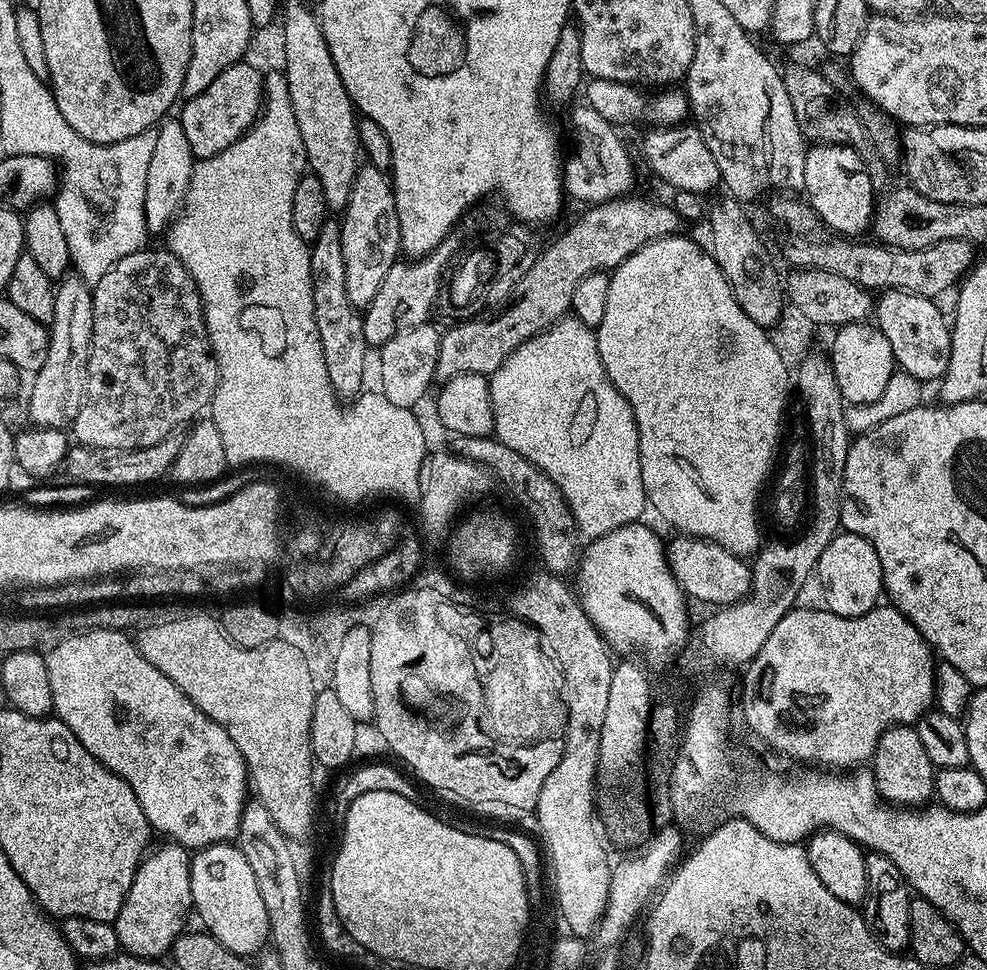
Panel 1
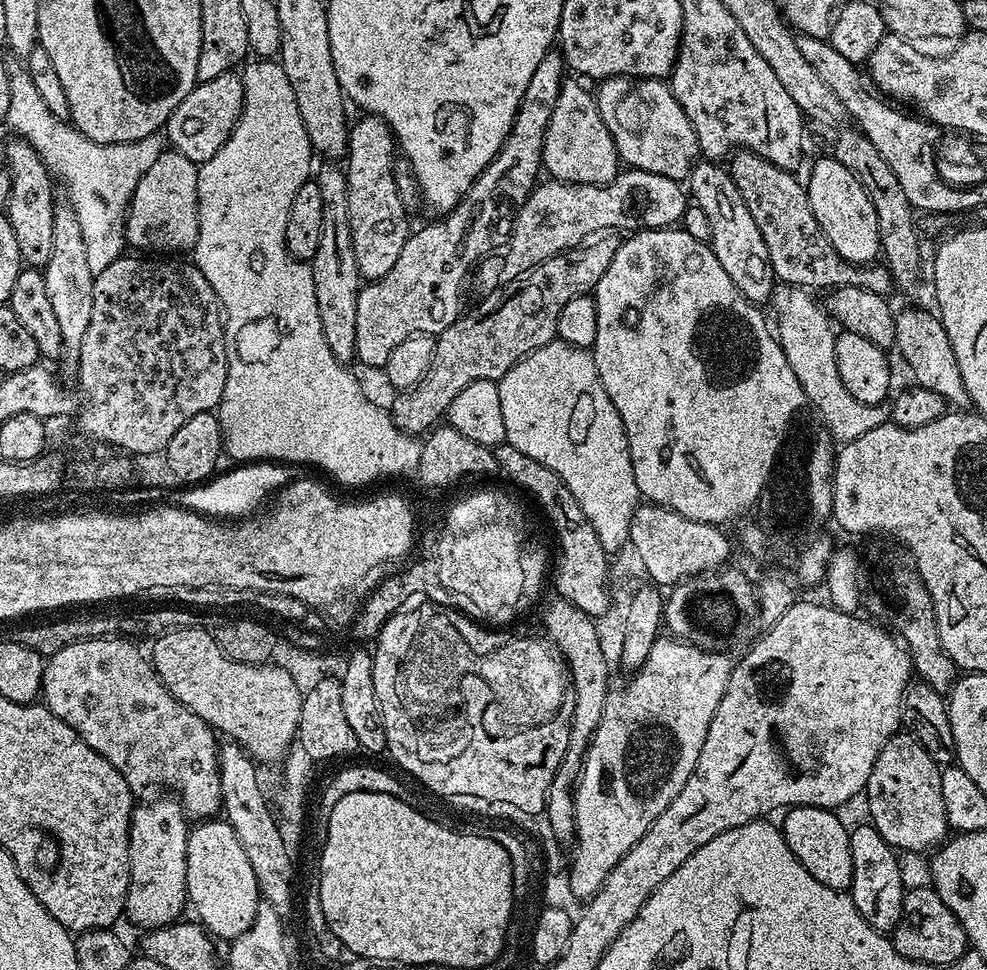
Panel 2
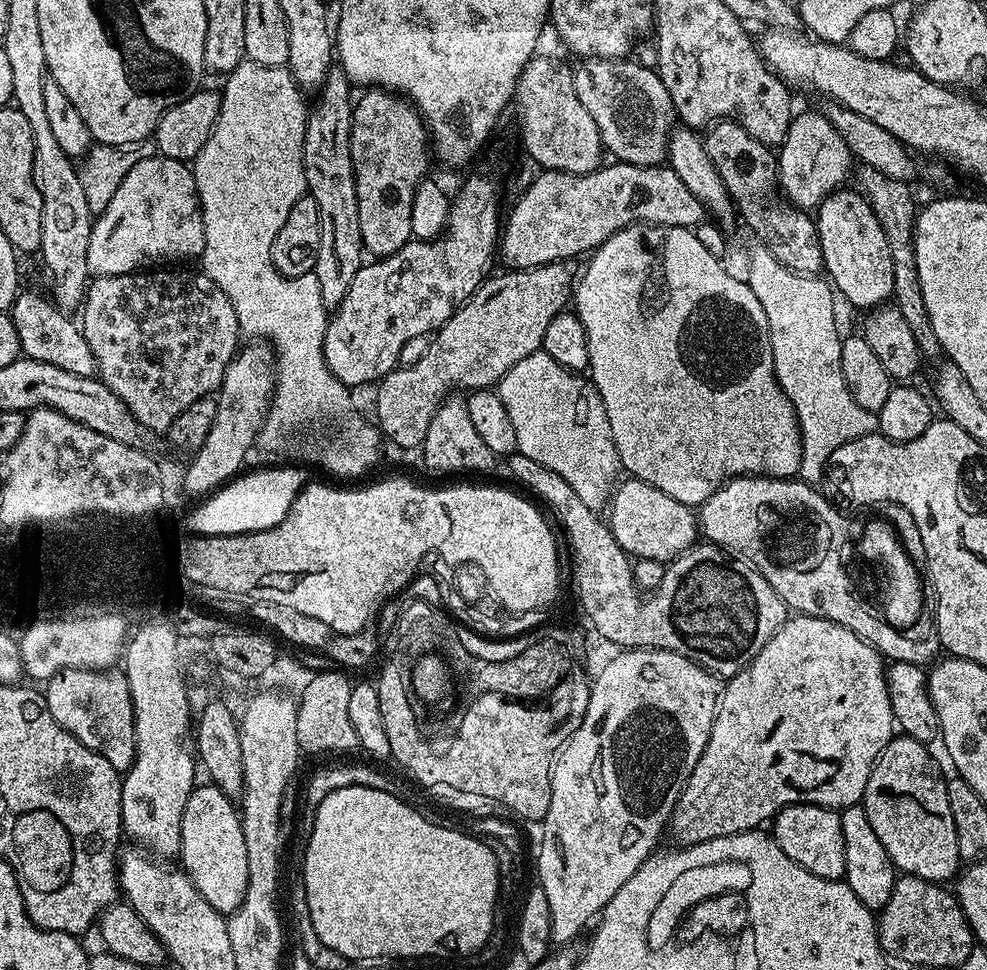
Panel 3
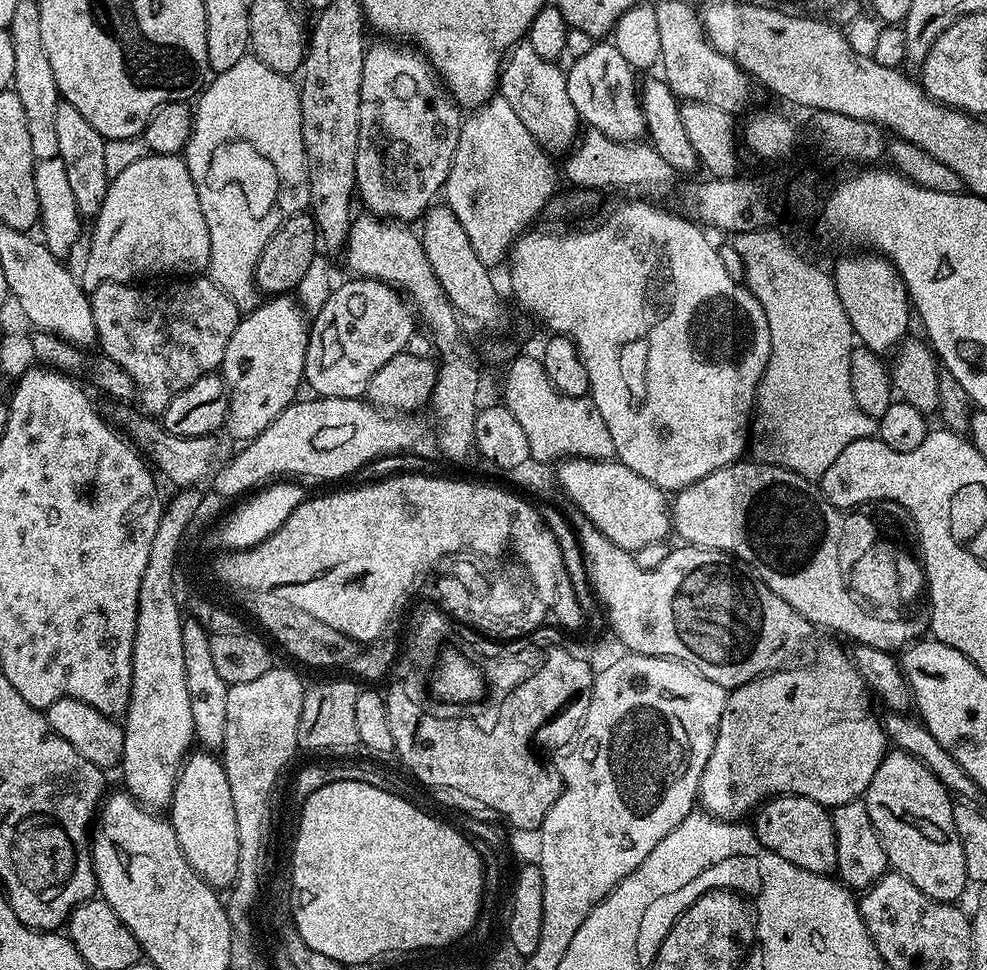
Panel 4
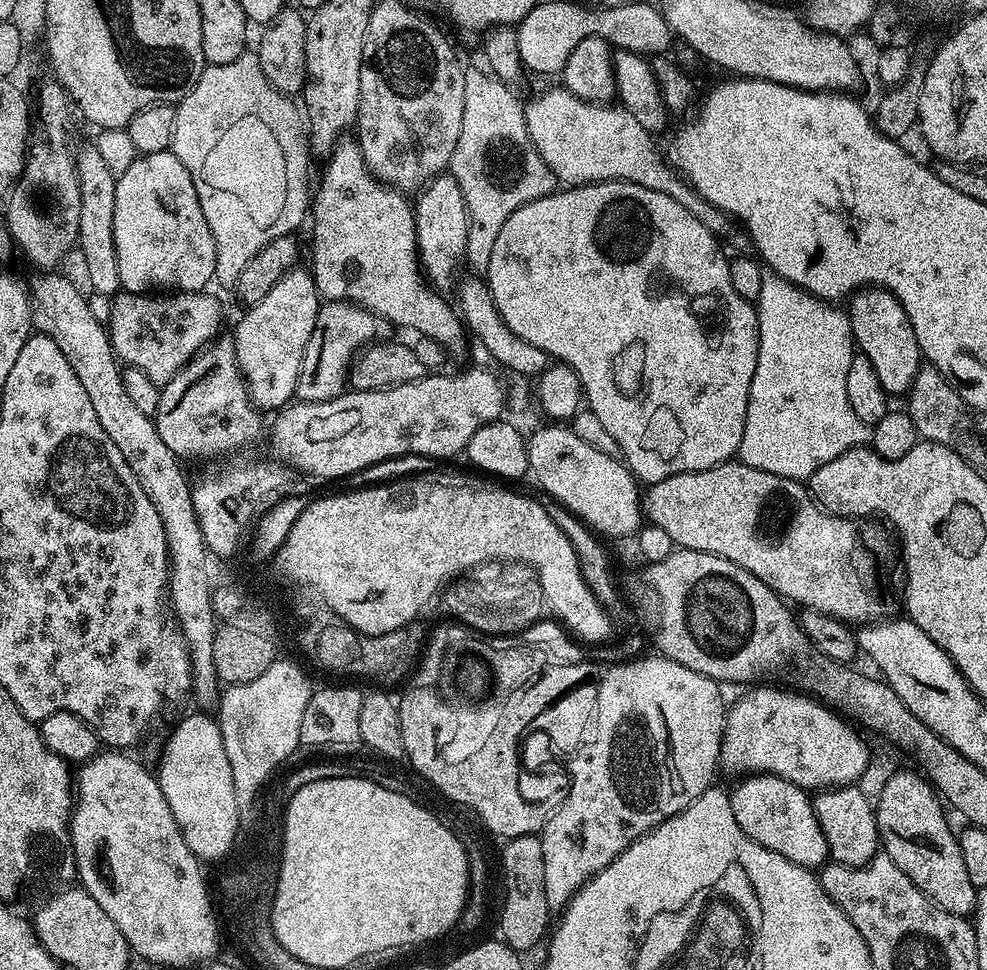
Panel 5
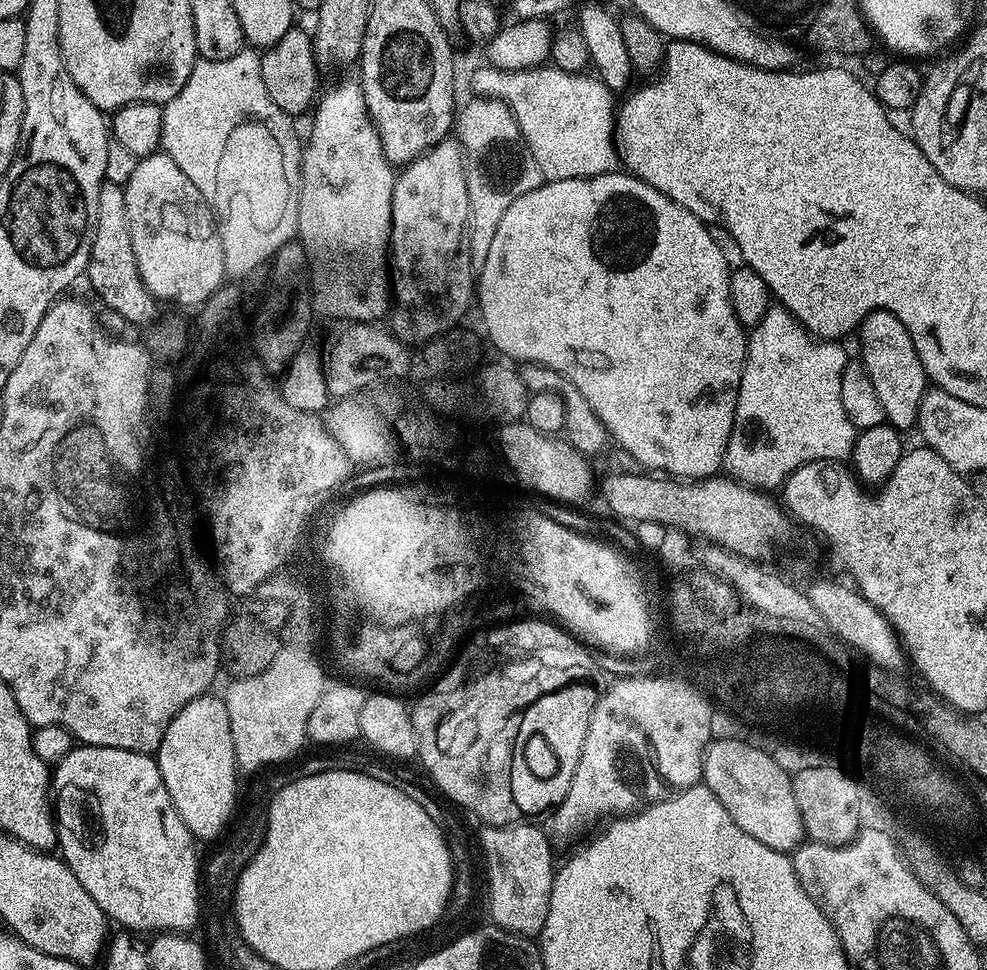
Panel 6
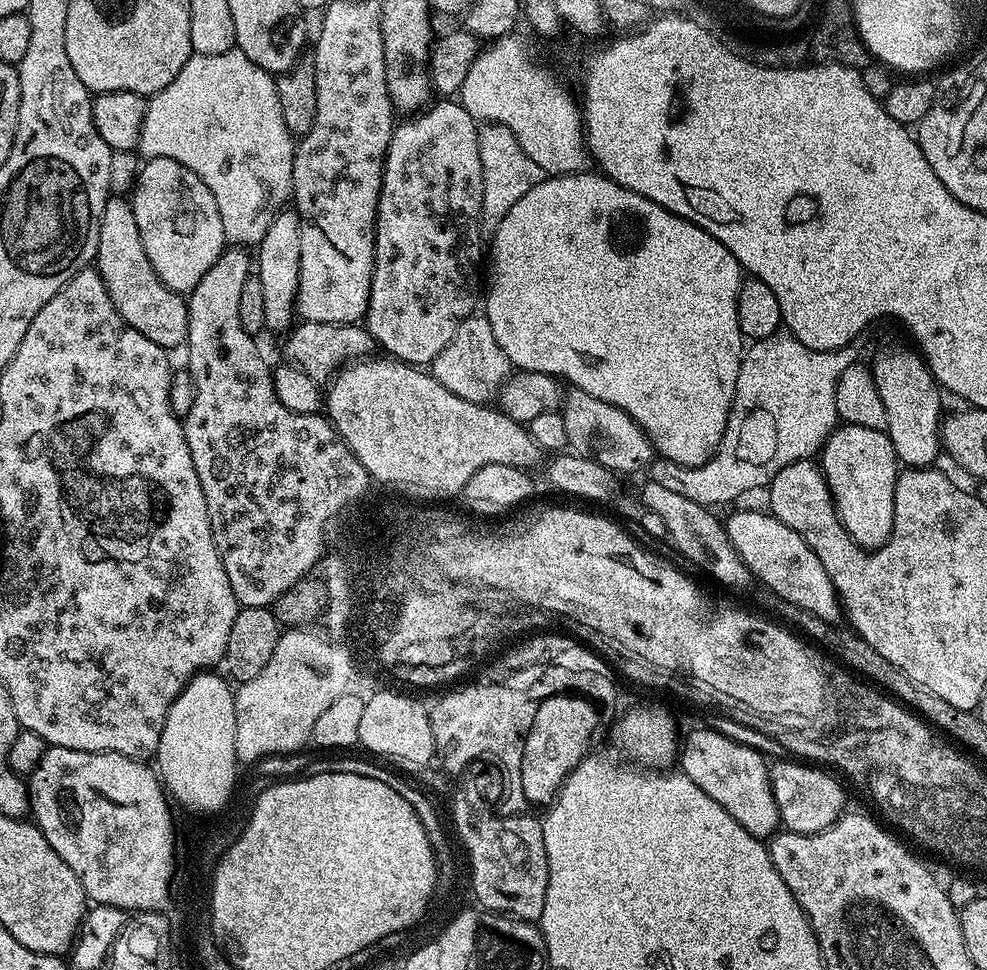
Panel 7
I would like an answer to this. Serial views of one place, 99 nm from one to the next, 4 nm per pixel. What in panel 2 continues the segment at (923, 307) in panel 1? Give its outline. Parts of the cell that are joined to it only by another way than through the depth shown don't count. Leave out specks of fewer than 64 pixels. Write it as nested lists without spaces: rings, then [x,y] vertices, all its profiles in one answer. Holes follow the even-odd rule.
[[[920,308],[897,311],[894,348],[895,351],[900,351],[901,358],[908,363],[908,368],[916,379],[913,381],[919,387],[934,390],[934,394],[942,394],[945,405],[948,406],[964,406],[969,403],[968,391],[962,382],[958,362],[954,358],[954,346],[950,346],[950,338],[935,311],[923,312]]]

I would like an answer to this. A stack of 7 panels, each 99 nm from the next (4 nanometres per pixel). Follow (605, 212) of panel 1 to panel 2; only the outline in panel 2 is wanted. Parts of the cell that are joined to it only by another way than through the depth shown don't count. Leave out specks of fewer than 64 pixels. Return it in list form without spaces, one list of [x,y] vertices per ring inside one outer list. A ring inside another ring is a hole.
[[[604,234],[579,248],[560,252],[554,258],[532,268],[519,282],[485,295],[477,308],[461,314],[435,337],[436,349],[430,370],[414,387],[395,393],[390,415],[396,425],[409,434],[424,434],[445,415],[454,397],[470,382],[499,382],[514,365],[534,350],[557,339],[556,327],[562,306],[579,296],[587,296],[606,274],[618,247],[615,235]],[[593,243],[593,244],[592,244]],[[436,420],[436,421],[435,421]]]

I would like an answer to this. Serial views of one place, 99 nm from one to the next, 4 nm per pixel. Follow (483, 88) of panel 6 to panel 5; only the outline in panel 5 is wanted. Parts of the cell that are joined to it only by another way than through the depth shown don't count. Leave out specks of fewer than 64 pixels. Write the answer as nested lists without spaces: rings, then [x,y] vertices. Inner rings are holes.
[[[557,86],[557,88],[546,89],[541,96],[534,97],[530,102],[528,100],[527,103],[524,104],[524,112],[526,126],[528,127],[529,136],[532,139],[533,146],[537,148],[537,152],[541,155],[543,162],[545,162],[546,166],[553,171],[553,174],[556,175],[556,179],[561,185],[575,186],[577,184],[597,184],[603,180],[625,180],[626,182],[634,182],[638,186],[646,186],[646,190],[658,190],[662,194],[666,194],[670,198],[674,198],[674,202],[678,202],[682,206],[686,206],[686,210],[690,210],[690,214],[694,214],[694,218],[698,218],[698,222],[702,222],[702,226],[706,226],[709,230],[711,230],[713,236],[717,238],[724,238],[724,235],[727,234],[728,223],[730,223],[728,213],[719,212],[719,210],[710,202],[703,200],[703,198],[701,198],[700,195],[692,189],[692,185],[678,175],[676,169],[668,163],[667,159],[665,159],[661,153],[659,156],[659,154],[652,149],[652,140],[654,140],[653,133],[646,131],[646,129],[634,119],[634,114],[630,114],[627,110],[625,110],[625,108],[621,108],[612,102],[583,100],[582,98],[578,98],[578,94],[574,94],[569,88]]]

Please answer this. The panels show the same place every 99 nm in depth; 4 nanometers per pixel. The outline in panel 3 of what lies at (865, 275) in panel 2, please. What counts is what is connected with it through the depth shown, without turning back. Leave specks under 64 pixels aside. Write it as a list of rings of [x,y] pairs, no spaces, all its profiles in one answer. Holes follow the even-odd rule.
[[[721,118],[715,121],[703,133],[702,139],[706,146],[706,154],[710,154],[714,166],[718,166],[718,174],[722,174],[722,182],[726,182],[726,190],[732,195],[739,219],[741,221],[744,219],[748,223],[749,230],[760,239],[757,241],[763,247],[770,249],[774,258],[782,262],[782,266],[801,272],[804,276],[817,275],[824,267],[824,259],[820,239],[816,233],[815,219],[807,211],[794,208],[787,202],[781,202],[779,199],[768,200],[768,196],[777,195],[778,192],[777,153],[769,145],[758,142],[758,138],[751,136],[736,118]]]

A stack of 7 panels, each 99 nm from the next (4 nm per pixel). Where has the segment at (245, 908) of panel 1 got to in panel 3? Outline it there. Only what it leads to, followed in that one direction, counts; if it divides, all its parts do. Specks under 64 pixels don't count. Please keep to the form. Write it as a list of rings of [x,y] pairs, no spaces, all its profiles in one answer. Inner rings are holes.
[[[211,782],[193,788],[182,814],[182,838],[178,853],[183,871],[192,879],[192,885],[200,891],[202,898],[206,898],[214,910],[225,914],[234,913],[238,906],[242,906],[248,885],[244,825],[237,805],[235,808],[232,804],[235,804],[233,797],[227,796]]]

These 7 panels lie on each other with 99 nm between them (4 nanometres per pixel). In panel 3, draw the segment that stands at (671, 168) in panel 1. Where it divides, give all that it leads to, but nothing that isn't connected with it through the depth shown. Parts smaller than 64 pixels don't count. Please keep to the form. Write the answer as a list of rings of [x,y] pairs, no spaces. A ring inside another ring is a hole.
[[[632,58],[622,60],[594,60],[585,59],[584,64],[574,72],[574,86],[582,106],[598,122],[600,137],[605,149],[612,152],[617,161],[621,164],[633,164],[634,166],[646,166],[655,168],[663,165],[668,159],[668,139],[672,136],[674,127],[674,113],[670,94],[662,82],[660,73],[655,67],[642,65]]]

